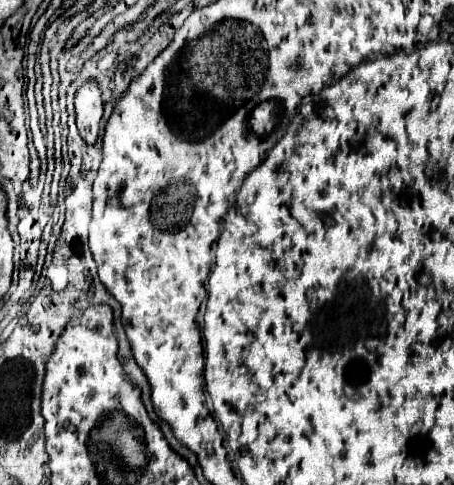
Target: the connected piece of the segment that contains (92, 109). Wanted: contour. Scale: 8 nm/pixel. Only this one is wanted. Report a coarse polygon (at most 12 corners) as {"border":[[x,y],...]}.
{"border":[[95,79],[75,95],[77,127],[85,143],[95,143],[103,117]]}

